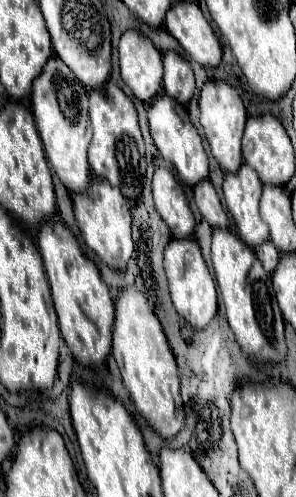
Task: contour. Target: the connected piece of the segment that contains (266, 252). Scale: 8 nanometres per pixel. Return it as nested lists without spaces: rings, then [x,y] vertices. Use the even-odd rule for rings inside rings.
[[[270,240],[262,242],[262,244],[258,246],[258,250],[254,250],[254,254],[256,254],[256,258],[262,262],[262,266],[264,266],[266,272],[274,272],[274,270],[276,270],[278,260],[280,260],[280,254],[278,254],[276,246],[274,246]]]

